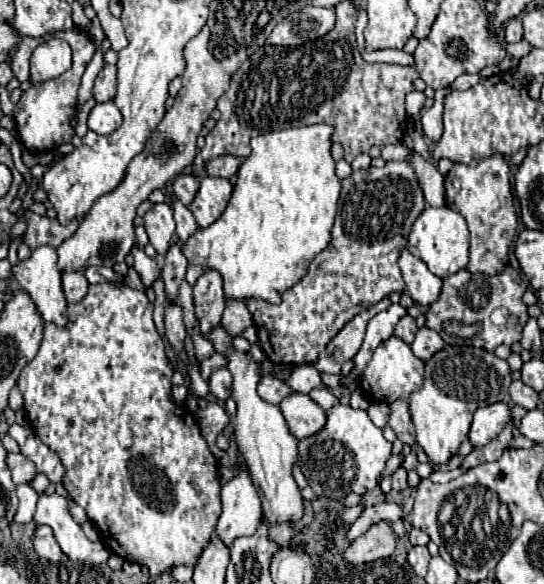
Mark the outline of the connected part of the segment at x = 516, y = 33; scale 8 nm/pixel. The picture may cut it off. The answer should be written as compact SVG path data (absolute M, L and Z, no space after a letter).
M515 17L515 19L509 19L505 23L505 41L507 43L517 43L523 39L523 27L521 27L521 19Z

